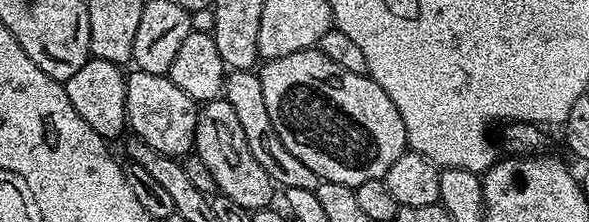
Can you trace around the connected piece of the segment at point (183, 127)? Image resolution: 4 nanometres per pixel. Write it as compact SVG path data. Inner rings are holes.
M138 69L132 73L125 79L125 121L128 129L143 139L146 146L155 148L155 152L166 154L168 158L180 159L188 155L193 142L193 130L197 126L198 103L193 102L187 92L175 88L175 84L166 75L148 74Z

